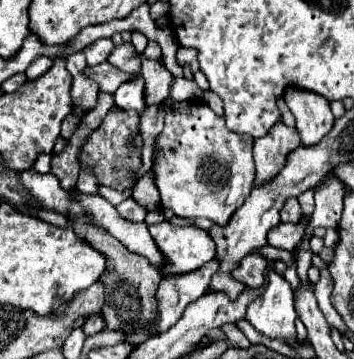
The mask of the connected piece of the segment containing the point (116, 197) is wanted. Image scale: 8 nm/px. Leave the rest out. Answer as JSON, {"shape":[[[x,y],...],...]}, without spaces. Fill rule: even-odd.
{"shape":[[[100,185],[98,188],[98,193],[103,198],[105,198],[108,202],[110,202],[113,206],[117,206],[128,197],[131,196],[132,190],[127,190],[125,192],[118,192],[110,187]]]}

